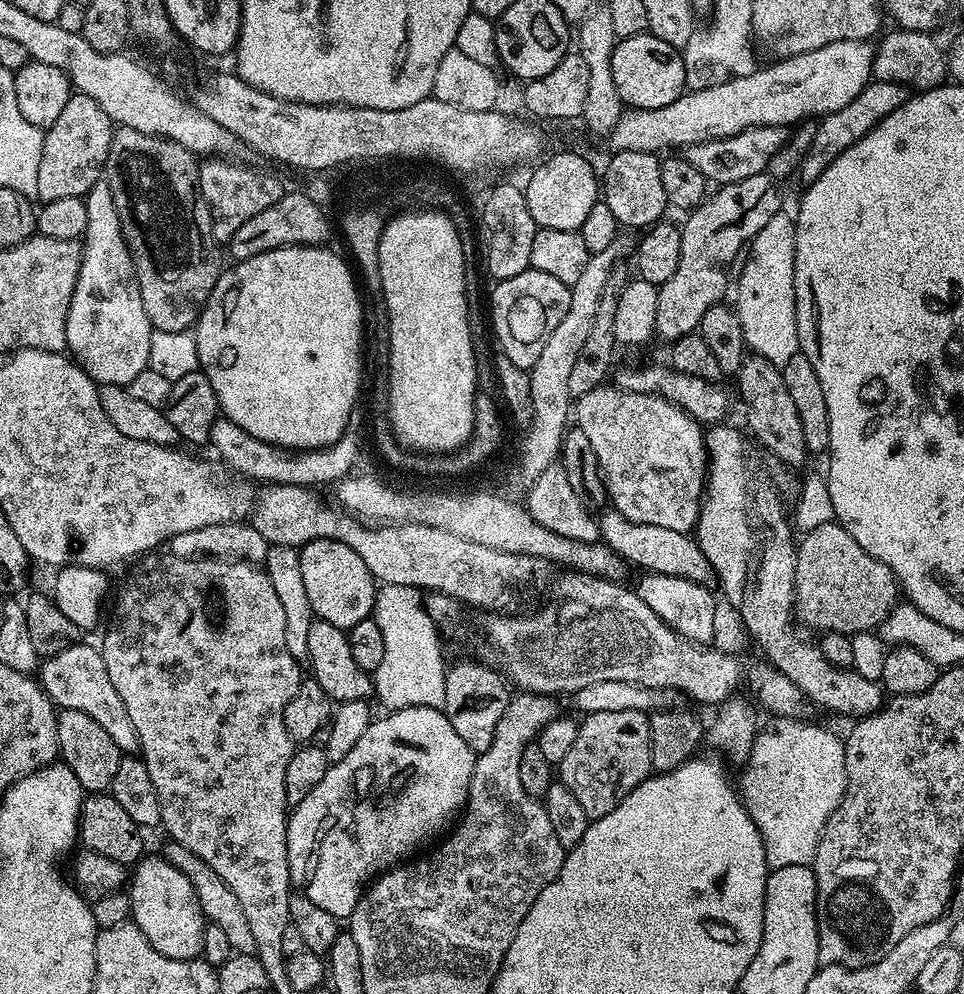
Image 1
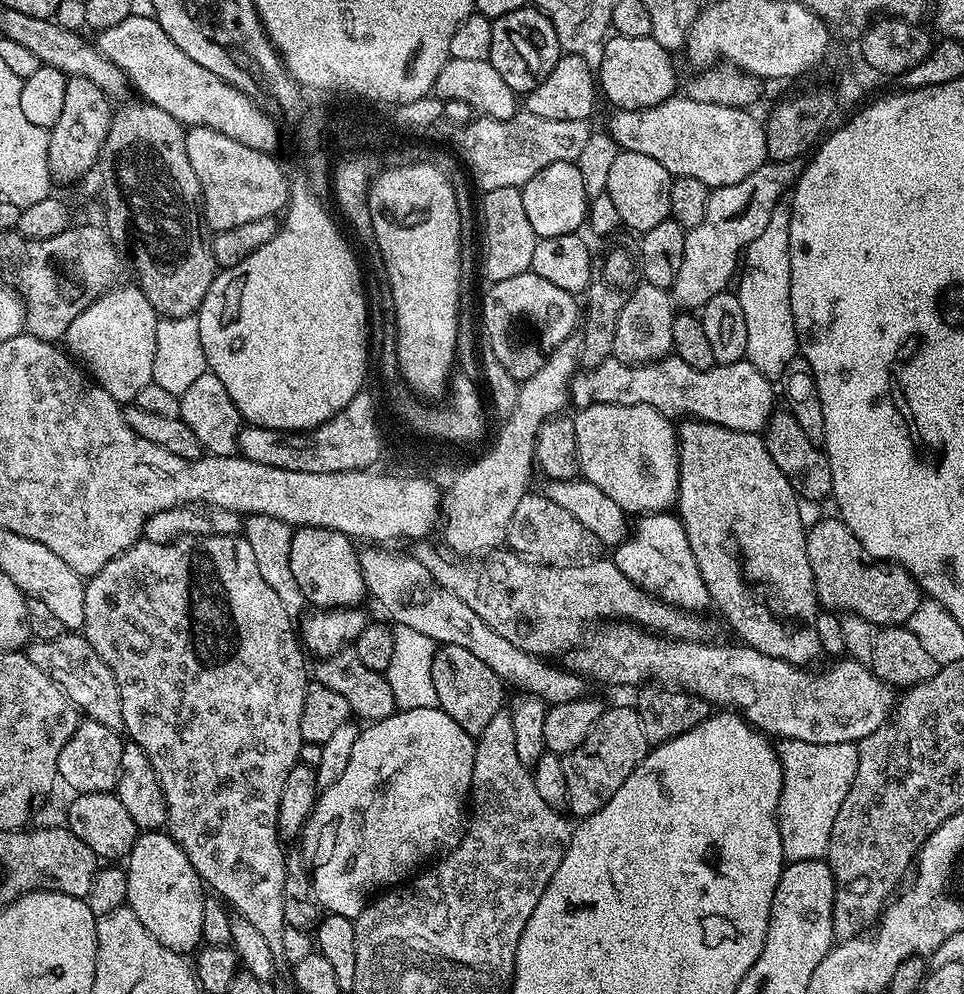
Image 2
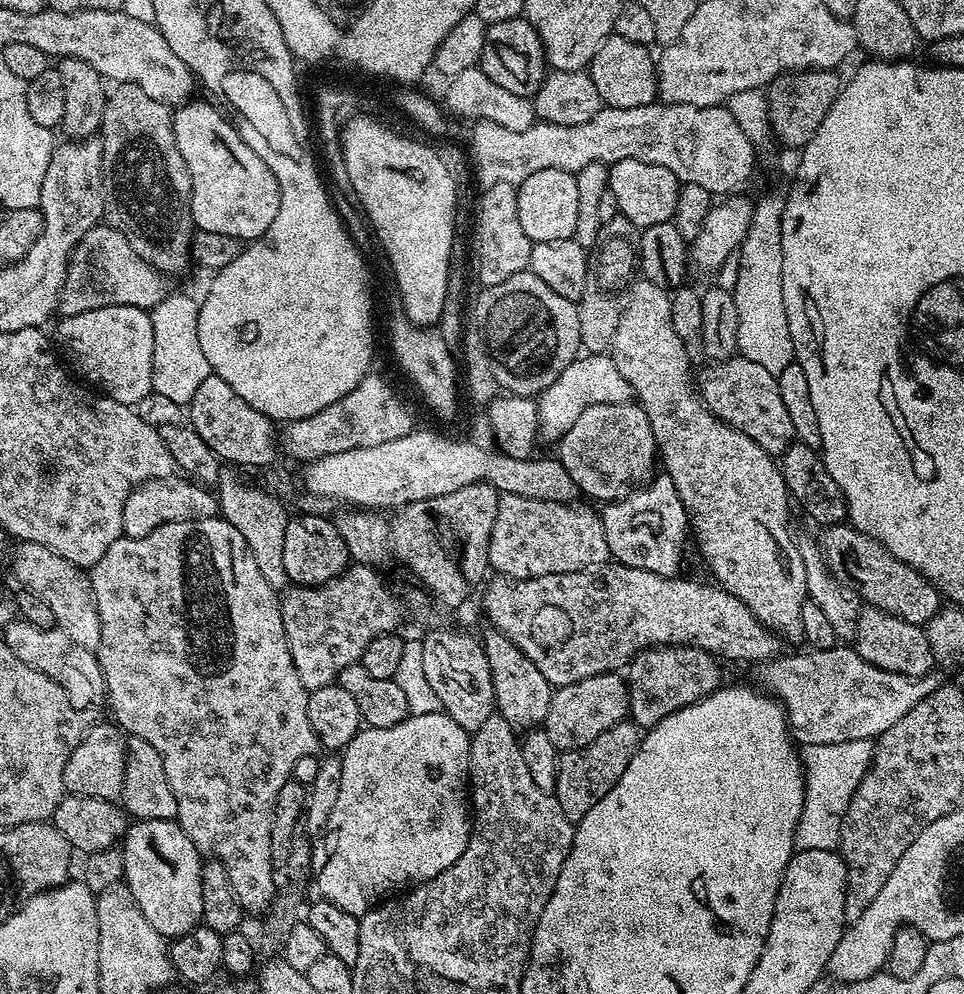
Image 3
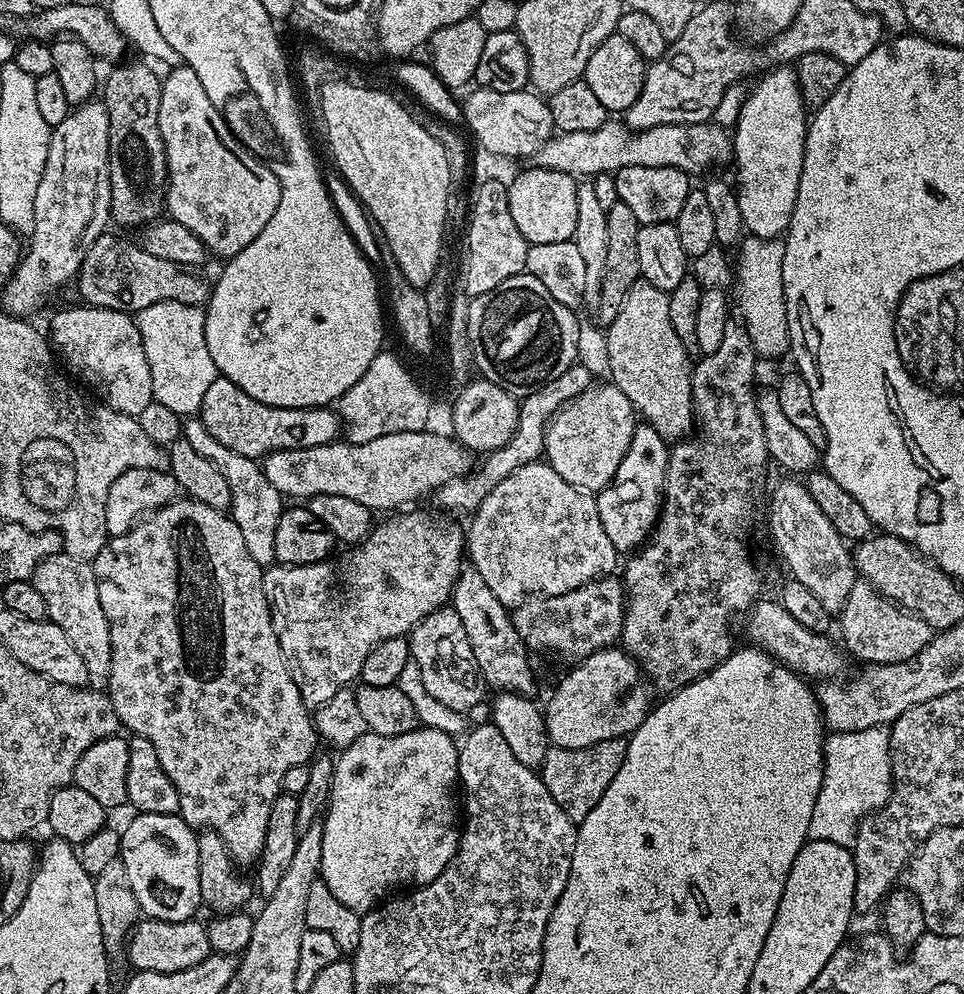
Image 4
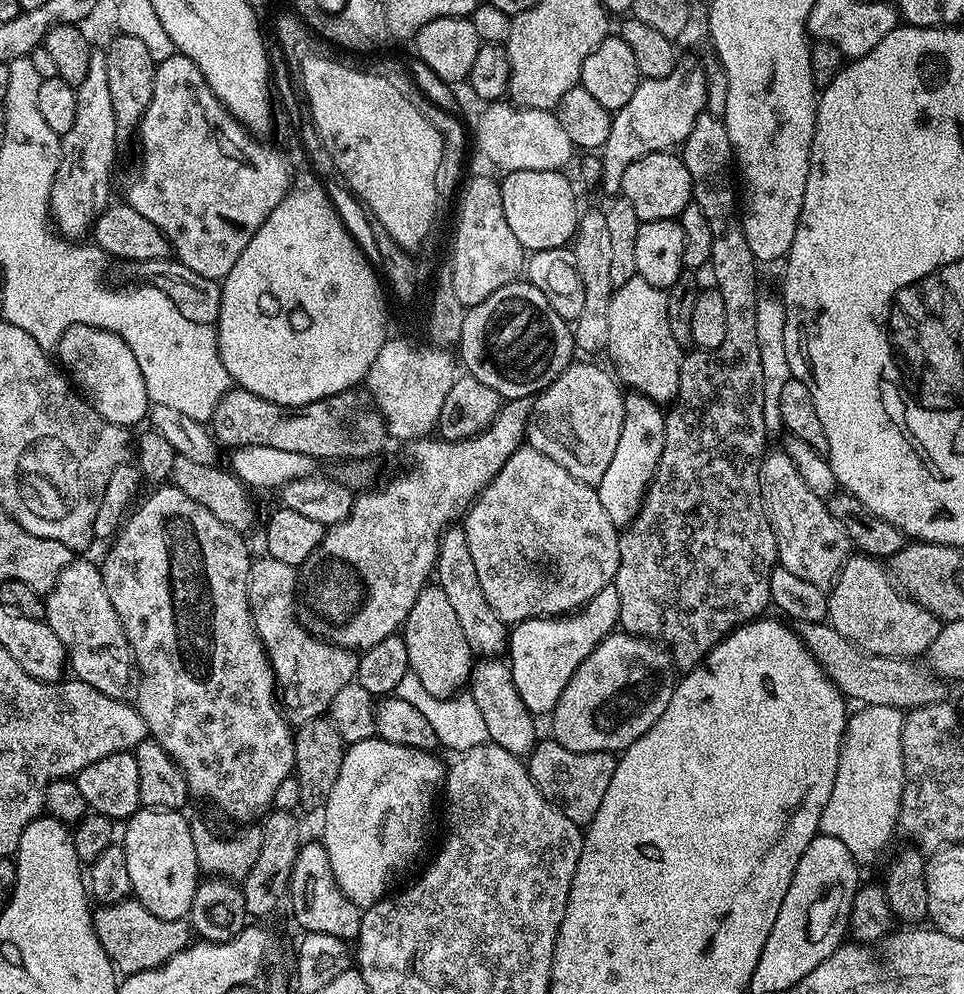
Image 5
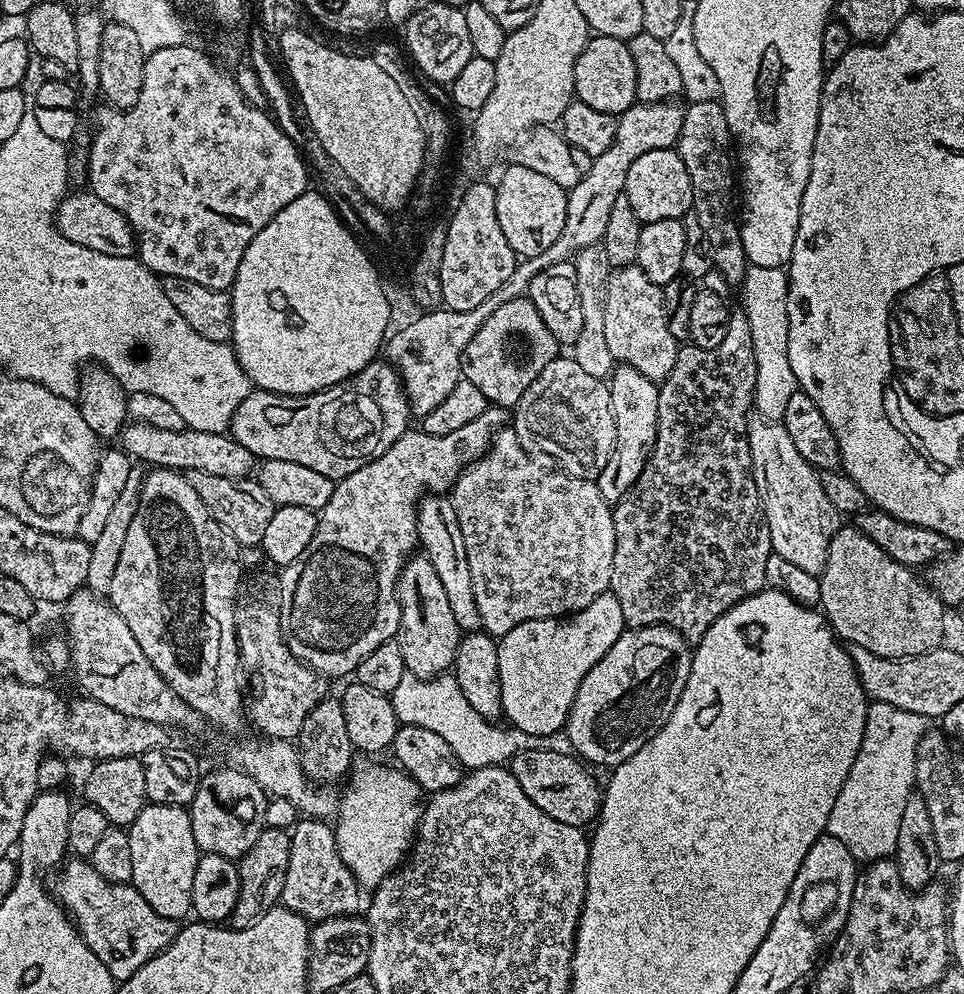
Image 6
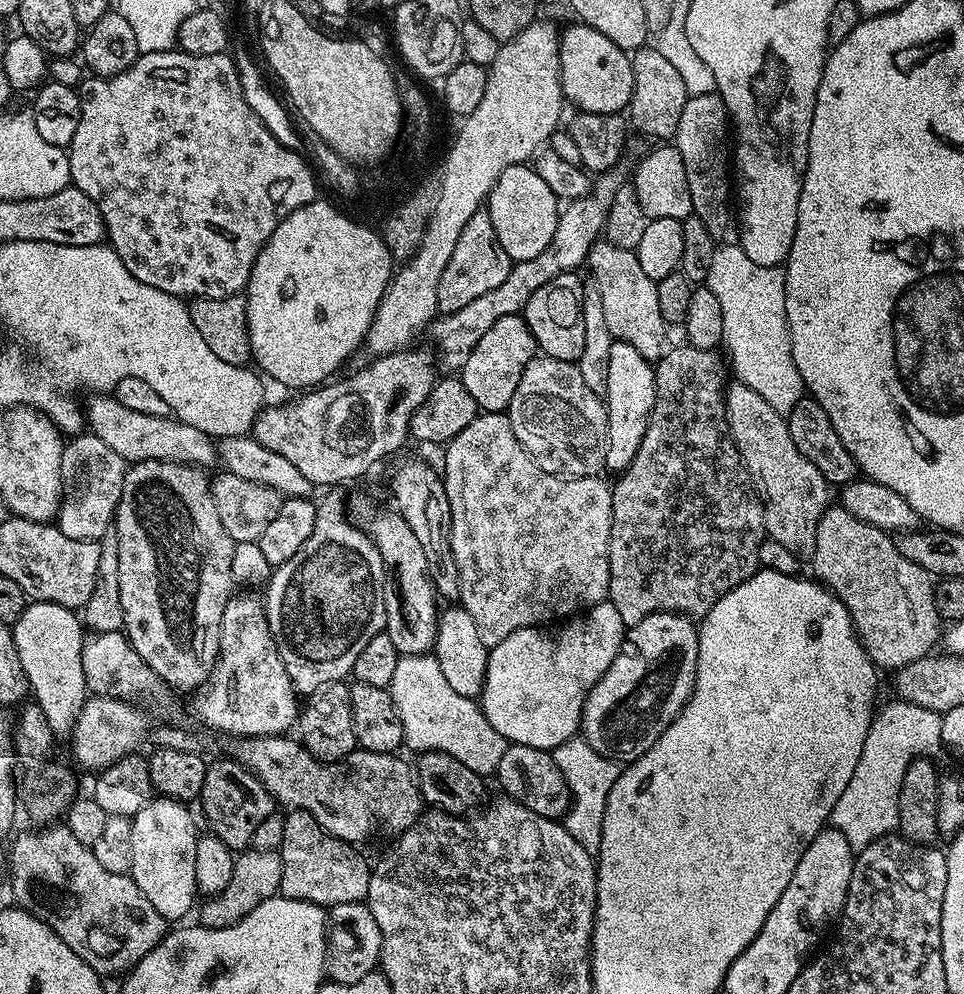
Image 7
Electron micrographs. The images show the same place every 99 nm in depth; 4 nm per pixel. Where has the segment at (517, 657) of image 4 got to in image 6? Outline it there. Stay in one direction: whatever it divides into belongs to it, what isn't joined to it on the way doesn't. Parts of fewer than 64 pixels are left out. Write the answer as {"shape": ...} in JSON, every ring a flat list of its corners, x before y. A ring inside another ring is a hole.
{"shape":[[425,495,417,509,417,535,423,555,427,556,430,566,438,570,438,579,446,589,450,611,461,633,481,631,478,602,474,602,474,582,470,579,470,562,466,558,466,545,462,539,462,526,458,526,458,514,447,495]]}

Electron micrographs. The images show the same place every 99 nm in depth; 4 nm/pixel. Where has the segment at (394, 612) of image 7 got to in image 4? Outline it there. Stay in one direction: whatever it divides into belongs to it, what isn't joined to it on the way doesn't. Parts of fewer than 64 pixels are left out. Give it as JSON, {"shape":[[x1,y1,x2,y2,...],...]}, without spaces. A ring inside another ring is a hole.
{"shape":[[452,607,440,608,416,624,410,633,410,658,418,662,422,683,438,702,442,702,442,706,468,714,471,708,483,702,486,693,484,678,480,675,478,662,474,662,474,650,470,650,470,638,466,638,462,618,458,618]]}

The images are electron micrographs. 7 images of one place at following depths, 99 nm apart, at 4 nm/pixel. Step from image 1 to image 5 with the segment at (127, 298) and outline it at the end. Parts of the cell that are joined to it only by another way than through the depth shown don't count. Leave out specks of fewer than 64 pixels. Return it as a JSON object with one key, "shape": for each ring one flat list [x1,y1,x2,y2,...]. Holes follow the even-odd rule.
{"shape":[[75,324,65,330,56,347,63,371,81,396,102,419,127,428,147,417,150,401,145,379,133,351,120,335,101,328]]}

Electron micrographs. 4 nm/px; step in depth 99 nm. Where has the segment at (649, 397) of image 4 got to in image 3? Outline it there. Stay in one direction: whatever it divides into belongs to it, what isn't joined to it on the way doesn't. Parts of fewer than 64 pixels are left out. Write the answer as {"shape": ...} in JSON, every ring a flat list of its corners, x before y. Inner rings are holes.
{"shape":[[643,278,637,279,633,283,628,290,626,310,622,310,622,319,618,321,618,331,614,333,614,342,610,349,610,355,614,366,618,366,622,378,626,378,626,382,630,382,633,395,640,407,643,408,645,414,650,418,650,430,656,439,656,451,659,463,662,465,663,475,668,476,670,482,674,482,674,490,678,490,678,498,682,498,684,508,688,512,691,531,694,533,694,544,696,540,697,546,700,547,701,556,708,563,709,570,712,571,713,577,711,576,711,579,719,587,725,588,727,592,737,596,751,610,754,618,758,618,758,622,762,622,771,632,776,633,777,636,785,641,799,641,802,637,802,606,804,601,808,599,806,566,802,566,802,554,800,553,797,537,792,537,792,532,788,529,788,504,790,505,790,497,784,476,780,473,780,465,769,452,762,450,762,446,758,446,758,442,754,442,754,438,750,438,746,434,731,428,704,405,704,398,700,395,697,385,694,383,694,372,692,376,693,361,688,359,686,346,682,346,682,338,678,338,678,334,674,330,672,297,669,289,662,286,654,286,654,282]]}

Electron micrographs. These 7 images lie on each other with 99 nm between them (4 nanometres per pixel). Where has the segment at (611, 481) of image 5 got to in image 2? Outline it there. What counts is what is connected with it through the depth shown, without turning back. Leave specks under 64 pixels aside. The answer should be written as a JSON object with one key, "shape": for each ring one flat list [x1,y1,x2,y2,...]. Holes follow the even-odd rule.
{"shape":[[665,510,641,515,637,520,640,521,637,524,635,521,627,538,611,553,612,563,626,574,626,578,630,578,630,582,660,600,684,612,703,613,704,607,712,604,712,599,706,590,706,582,702,582,702,570,698,570,698,562,694,562,694,550,690,550,679,515]]}

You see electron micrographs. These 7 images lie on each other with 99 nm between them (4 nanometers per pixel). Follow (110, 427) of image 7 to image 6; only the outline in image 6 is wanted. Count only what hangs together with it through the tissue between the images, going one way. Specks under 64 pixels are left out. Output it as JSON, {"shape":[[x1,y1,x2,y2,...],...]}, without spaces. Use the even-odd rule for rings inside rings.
{"shape":[[128,422,124,424,122,431,119,433,118,440,119,442,121,441,124,443,121,444,123,451,127,452,128,455,132,457,133,461,144,462,140,460,146,460,149,463,147,465,150,465,152,468,174,468,185,474,193,472,194,470,202,470,206,474,218,474,218,478,234,478,235,480,245,479,245,477,247,477,254,468,254,457,250,454,250,450,246,450,246,446,238,446,238,442,234,439,233,436,223,432,203,432,202,430,194,430,193,428,187,426,180,430,162,430,148,424]]}

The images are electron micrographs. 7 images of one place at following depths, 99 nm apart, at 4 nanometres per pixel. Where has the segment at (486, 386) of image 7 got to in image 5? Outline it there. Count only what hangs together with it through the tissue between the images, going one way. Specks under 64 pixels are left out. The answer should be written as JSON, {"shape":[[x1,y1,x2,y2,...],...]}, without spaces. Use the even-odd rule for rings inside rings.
{"shape":[[517,278,494,290,494,294,486,298,486,302,478,302,478,306,467,309,464,316,458,345,459,363,467,375,490,386,490,390,494,390,504,400,535,397,550,387,554,378,558,378,558,374,562,374,562,370,566,370,569,364,573,363,574,332,569,321,561,318,554,306,546,302,546,294,529,284,527,279]]}

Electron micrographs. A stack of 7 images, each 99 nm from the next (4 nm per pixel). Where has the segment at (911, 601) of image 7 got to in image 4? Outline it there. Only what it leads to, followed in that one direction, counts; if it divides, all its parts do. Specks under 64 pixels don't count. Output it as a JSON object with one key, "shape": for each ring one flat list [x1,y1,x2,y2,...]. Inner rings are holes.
{"shape":[[863,578,857,579,856,585,850,590,850,598,846,598,846,606,838,614,838,628,839,624,840,636,844,639,843,647,846,649,847,655,849,657,857,656,858,659,864,660,860,662,865,665,911,661,932,641,934,635,933,628,926,622,922,622,922,618,918,618,892,603,873,584]]}

